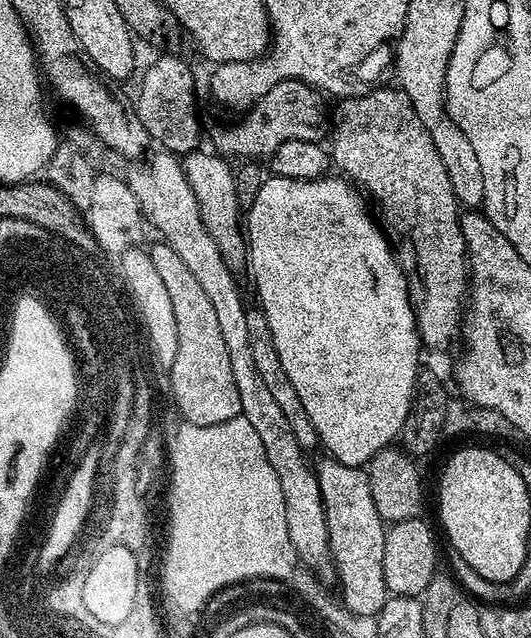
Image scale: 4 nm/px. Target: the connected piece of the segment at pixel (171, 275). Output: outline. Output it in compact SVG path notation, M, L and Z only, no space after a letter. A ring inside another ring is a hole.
M166 243L150 246L153 267L161 274L167 288L169 299L173 302L173 316L177 318L177 359L169 367L171 373L171 397L179 408L182 420L189 425L212 425L225 423L229 419L240 416L237 399L237 383L233 383L233 367L229 367L229 351L225 351L225 339L221 336L221 326L217 323L217 314L209 304L209 295L197 284L197 279L185 267L181 255L173 251Z

